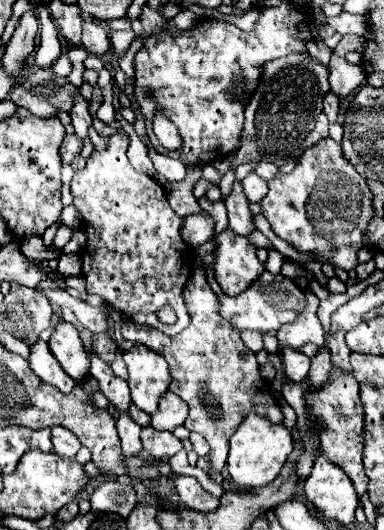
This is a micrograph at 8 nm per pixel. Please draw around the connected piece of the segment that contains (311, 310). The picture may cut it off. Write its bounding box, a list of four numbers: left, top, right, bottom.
[276,288,326,348]

